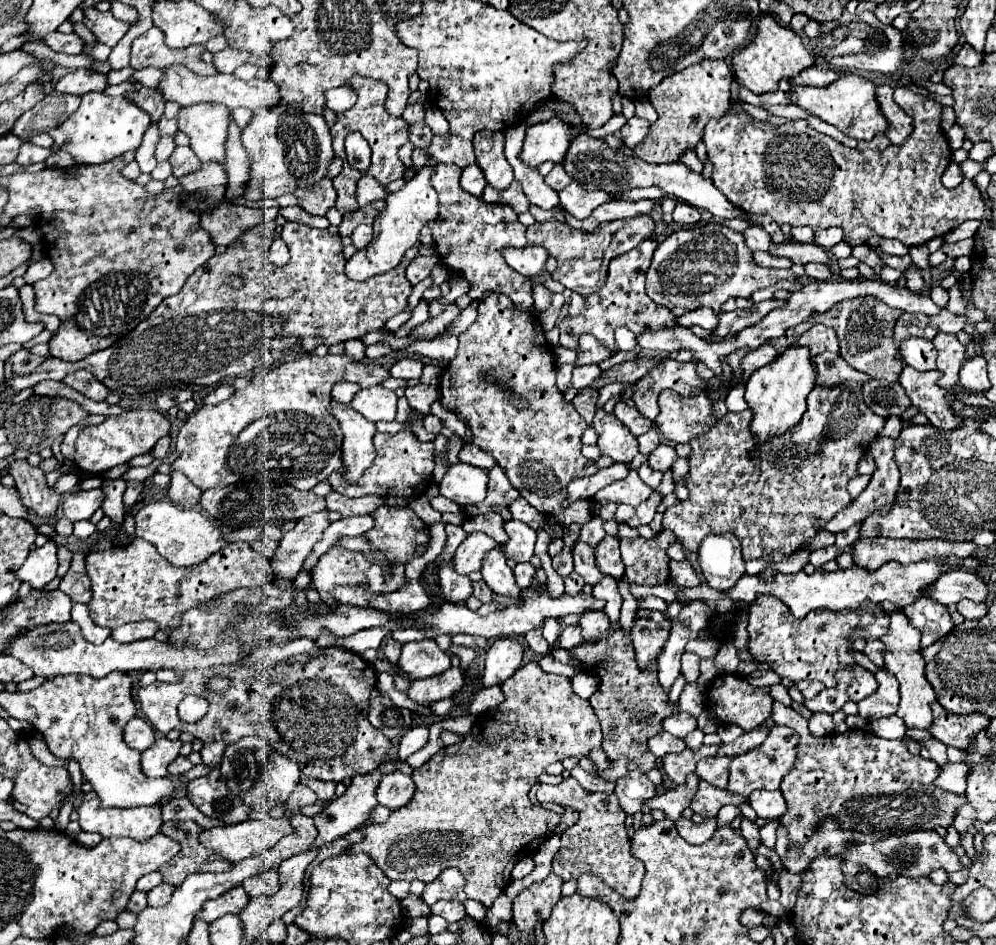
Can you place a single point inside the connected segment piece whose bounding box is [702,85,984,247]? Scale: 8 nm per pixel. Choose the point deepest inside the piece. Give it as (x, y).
(896, 193)

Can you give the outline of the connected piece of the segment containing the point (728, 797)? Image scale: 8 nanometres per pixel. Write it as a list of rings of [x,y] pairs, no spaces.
[[[700,781],[700,789],[694,795],[690,809],[698,815],[704,815],[704,819],[708,819],[708,817],[716,817],[720,807],[724,805],[742,805],[746,801],[748,797],[738,797],[738,795],[728,793],[728,789],[720,789],[720,787]]]

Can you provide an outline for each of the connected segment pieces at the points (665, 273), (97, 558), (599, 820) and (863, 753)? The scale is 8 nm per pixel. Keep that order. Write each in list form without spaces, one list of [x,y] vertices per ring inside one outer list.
[[[708,223],[694,229],[674,231],[658,245],[646,273],[646,291],[654,303],[668,307],[676,317],[682,317],[686,311],[702,305],[708,305],[718,313],[720,305],[730,297],[748,299],[754,291],[770,287],[782,279],[796,281],[796,275],[790,269],[756,265],[752,251],[746,247],[740,233],[718,223]]]
[[[134,539],[130,545],[126,547],[112,547],[106,551],[96,551],[96,553],[88,553],[86,555],[86,573],[92,581],[92,599],[88,603],[88,611],[90,617],[96,625],[100,627],[108,627],[108,629],[116,629],[120,625],[126,625],[128,621],[156,621],[160,625],[162,631],[174,631],[180,625],[182,615],[192,609],[198,603],[210,601],[216,595],[240,589],[240,587],[254,587],[254,585],[270,585],[274,581],[272,569],[270,569],[270,561],[254,551],[248,543],[232,543],[226,545],[222,551],[214,553],[214,557],[208,557],[202,565],[194,565],[194,567],[174,567],[170,565],[156,549],[154,545],[150,545],[148,541],[142,539]]]
[[[564,779],[560,785],[540,785],[536,793],[538,801],[556,801],[560,805],[570,805],[580,813],[576,825],[562,833],[562,847],[554,855],[552,873],[568,879],[578,879],[582,873],[594,873],[602,881],[618,891],[626,899],[634,899],[640,893],[640,883],[644,877],[644,865],[630,855],[630,839],[627,835],[626,814],[621,809],[614,793],[586,793],[578,781]]]
[[[774,701],[772,719],[776,725],[792,727],[800,737],[794,769],[782,779],[780,787],[786,799],[786,813],[780,825],[790,833],[790,847],[806,843],[816,831],[816,821],[828,815],[832,815],[842,829],[890,837],[914,829],[950,827],[956,809],[966,803],[966,797],[938,789],[934,779],[940,767],[920,755],[910,755],[900,739],[882,739],[862,729],[848,729],[842,735],[812,737],[806,719],[780,701]]]

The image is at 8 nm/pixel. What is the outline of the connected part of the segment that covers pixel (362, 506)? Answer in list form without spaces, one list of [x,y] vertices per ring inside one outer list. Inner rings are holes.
[[[336,491],[330,492],[326,497],[326,508],[337,511],[343,517],[371,513],[380,505],[385,505],[385,498],[376,495],[367,495],[360,498],[348,498]]]

